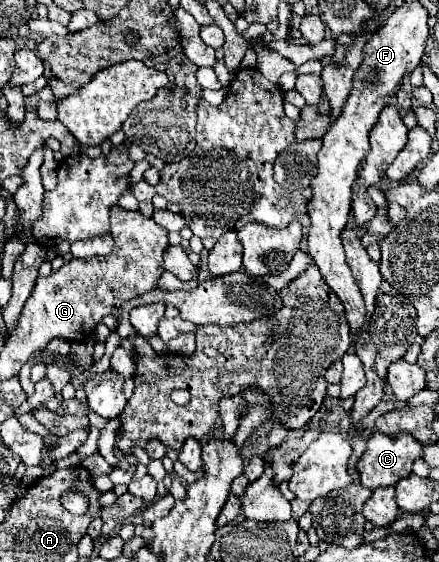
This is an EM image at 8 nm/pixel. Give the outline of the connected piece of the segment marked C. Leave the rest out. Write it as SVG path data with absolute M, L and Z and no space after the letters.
M373 431L371 437L367 439L365 453L357 461L357 471L361 475L361 485L371 489L371 491L377 489L377 487L395 485L399 479L411 475L411 465L421 455L423 455L423 449L421 449L419 441L415 441L415 437L411 437L409 433L399 433L397 437L389 437L385 433Z

